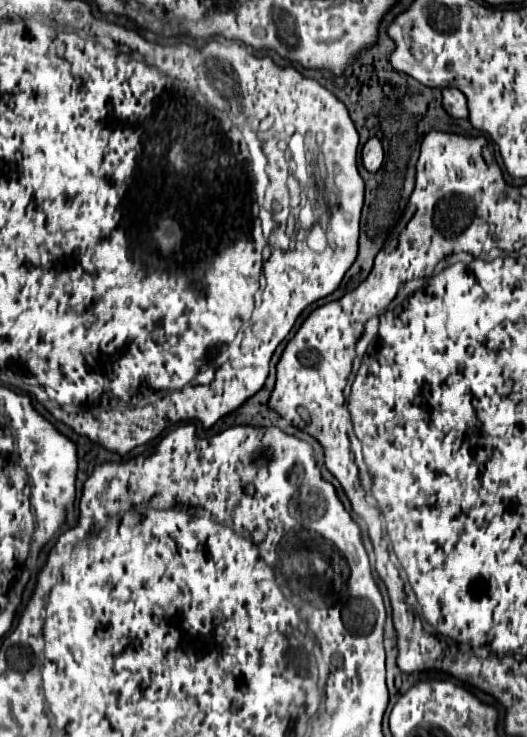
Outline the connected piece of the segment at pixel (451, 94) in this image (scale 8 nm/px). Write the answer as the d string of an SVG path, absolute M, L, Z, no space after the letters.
M444 89L444 109L454 119L468 119L468 105L466 97L458 89Z

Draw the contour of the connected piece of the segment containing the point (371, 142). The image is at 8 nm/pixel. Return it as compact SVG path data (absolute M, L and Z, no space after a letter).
M376 137L368 139L368 143L366 143L364 149L362 149L362 165L366 167L368 173L376 173L376 171L380 169L382 161L384 161L382 143L380 143Z

